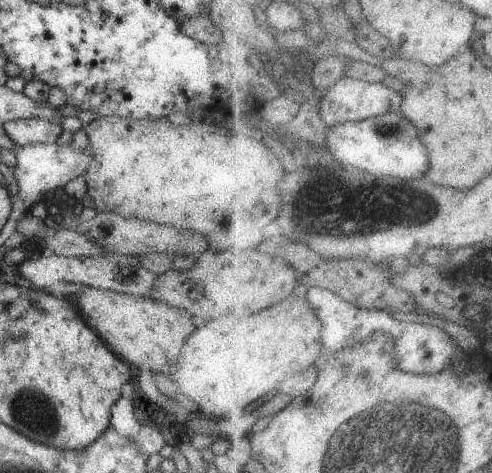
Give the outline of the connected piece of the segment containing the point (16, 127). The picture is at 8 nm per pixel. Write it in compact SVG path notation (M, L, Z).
M14 119L3 124L8 136L23 147L36 143L53 143L58 140L63 128L48 119Z

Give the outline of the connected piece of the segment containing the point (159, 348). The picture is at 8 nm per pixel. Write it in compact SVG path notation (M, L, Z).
M85 286L80 294L74 294L71 299L87 325L104 336L102 340L112 352L116 352L118 358L138 368L152 372L156 370L166 376L177 369L183 346L198 327L194 325L190 313L159 303L148 296L127 295Z

